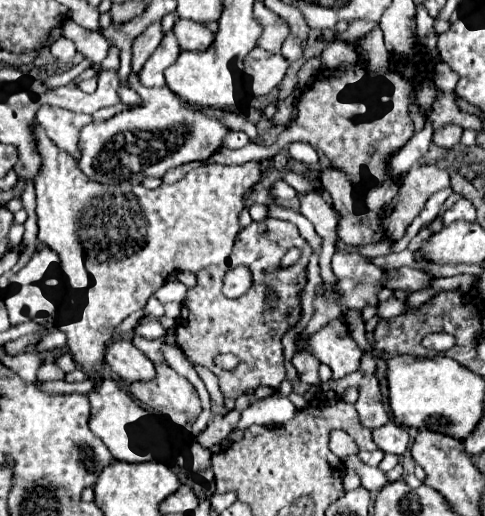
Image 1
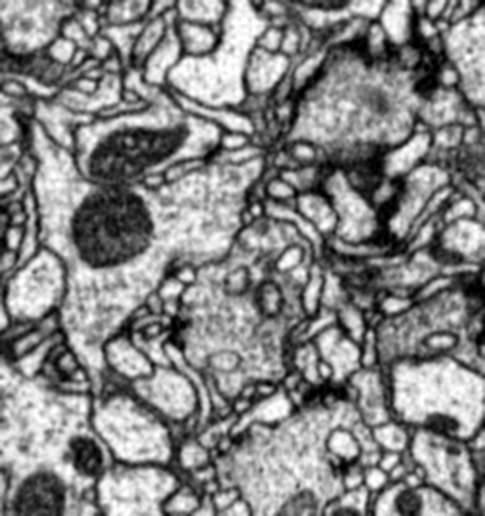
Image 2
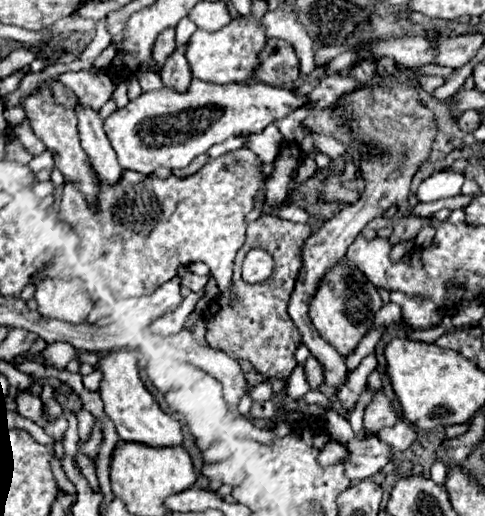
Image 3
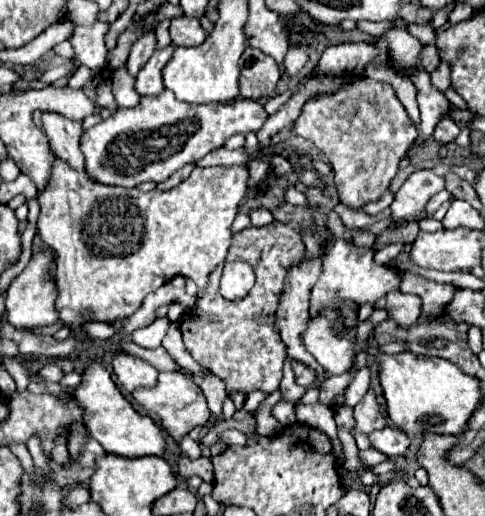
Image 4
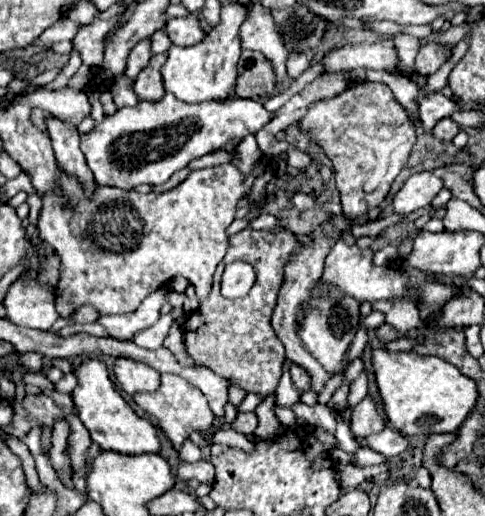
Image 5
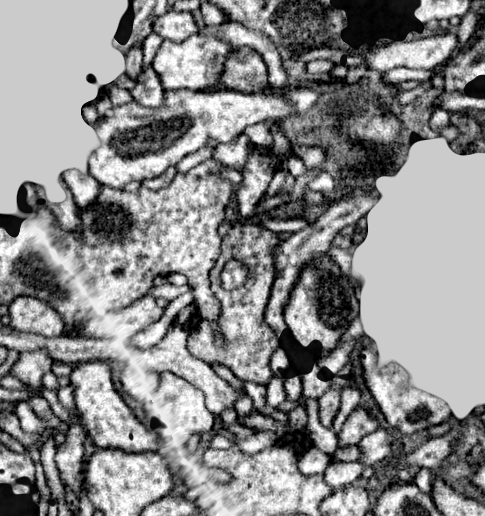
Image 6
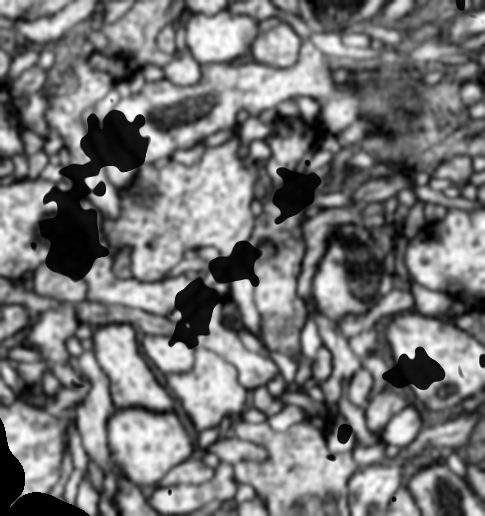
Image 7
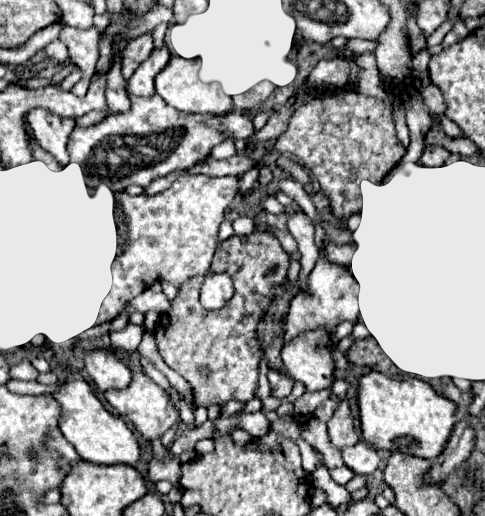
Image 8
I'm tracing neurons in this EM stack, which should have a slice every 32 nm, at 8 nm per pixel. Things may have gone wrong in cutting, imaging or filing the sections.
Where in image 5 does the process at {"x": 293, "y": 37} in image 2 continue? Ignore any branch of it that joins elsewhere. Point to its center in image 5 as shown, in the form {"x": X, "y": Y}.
{"x": 298, "y": 63}

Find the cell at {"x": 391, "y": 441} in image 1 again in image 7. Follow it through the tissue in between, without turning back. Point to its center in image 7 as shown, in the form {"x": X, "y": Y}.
{"x": 405, "y": 426}

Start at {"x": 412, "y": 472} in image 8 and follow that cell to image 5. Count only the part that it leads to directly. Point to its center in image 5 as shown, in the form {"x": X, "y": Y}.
{"x": 470, "y": 510}

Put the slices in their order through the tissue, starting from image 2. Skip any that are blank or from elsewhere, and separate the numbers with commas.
2, 1, 8, 4, 5, 3, 6, 7

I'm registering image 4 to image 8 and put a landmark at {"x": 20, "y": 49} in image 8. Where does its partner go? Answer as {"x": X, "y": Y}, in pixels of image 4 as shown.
{"x": 27, "y": 50}

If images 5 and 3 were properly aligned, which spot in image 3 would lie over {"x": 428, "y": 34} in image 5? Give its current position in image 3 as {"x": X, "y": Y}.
{"x": 456, "y": 27}

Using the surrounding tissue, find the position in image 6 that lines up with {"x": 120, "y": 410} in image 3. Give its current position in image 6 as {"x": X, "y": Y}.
{"x": 97, "y": 421}

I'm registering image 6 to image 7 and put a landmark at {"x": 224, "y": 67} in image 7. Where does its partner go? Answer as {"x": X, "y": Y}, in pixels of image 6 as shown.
{"x": 190, "y": 93}

